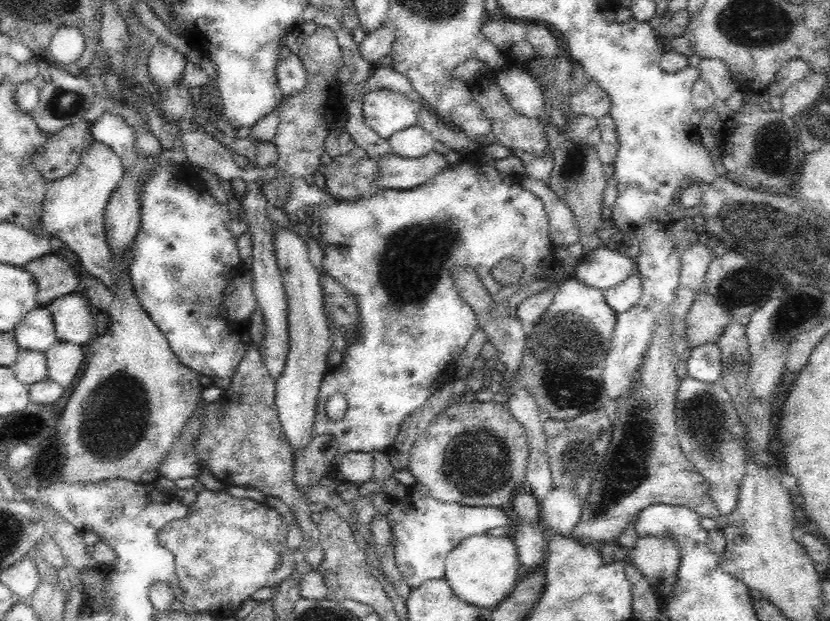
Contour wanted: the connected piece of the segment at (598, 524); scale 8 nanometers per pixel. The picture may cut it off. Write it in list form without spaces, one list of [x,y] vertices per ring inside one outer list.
[[[691,244],[682,255],[680,264],[679,285],[676,298],[661,316],[661,321],[656,327],[652,342],[644,357],[643,365],[632,379],[629,391],[619,399],[614,400],[614,414],[611,439],[607,446],[602,467],[592,482],[587,500],[583,505],[580,519],[571,531],[572,538],[582,544],[598,545],[616,543],[621,534],[628,528],[634,516],[652,504],[668,504],[670,506],[684,506],[698,513],[701,519],[712,518],[719,522],[722,528],[722,520],[726,518],[722,514],[714,500],[708,495],[708,482],[696,471],[692,462],[682,452],[676,430],[676,392],[680,379],[676,377],[675,363],[676,351],[672,345],[672,324],[676,320],[684,320],[690,307],[696,300],[699,292],[705,288],[705,276],[714,256],[712,248],[706,244]]]

